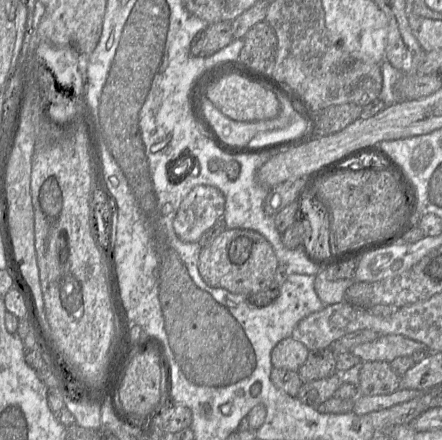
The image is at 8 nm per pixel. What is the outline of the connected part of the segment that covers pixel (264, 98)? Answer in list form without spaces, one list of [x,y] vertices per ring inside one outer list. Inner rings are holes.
[[[229,74],[208,88],[206,98],[227,117],[251,122],[278,115],[280,101],[277,93],[281,94],[239,75]]]

